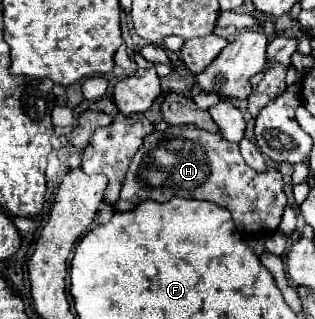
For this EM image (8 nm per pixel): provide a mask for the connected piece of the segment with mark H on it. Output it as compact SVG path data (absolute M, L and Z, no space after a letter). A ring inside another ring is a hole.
M168 127L166 131L154 131L148 137L144 137L144 145L134 155L130 169L126 173L126 179L122 183L120 201L114 205L118 211L130 211L138 203L146 199L154 201L170 201L172 197L186 197L186 199L206 199L212 201L232 213L232 219L236 223L238 233L244 239L260 239L272 235L282 219L282 211L286 207L286 193L284 193L284 181L276 167L268 167L266 171L252 169L240 155L238 143L226 141L222 133L208 133L198 127Z

